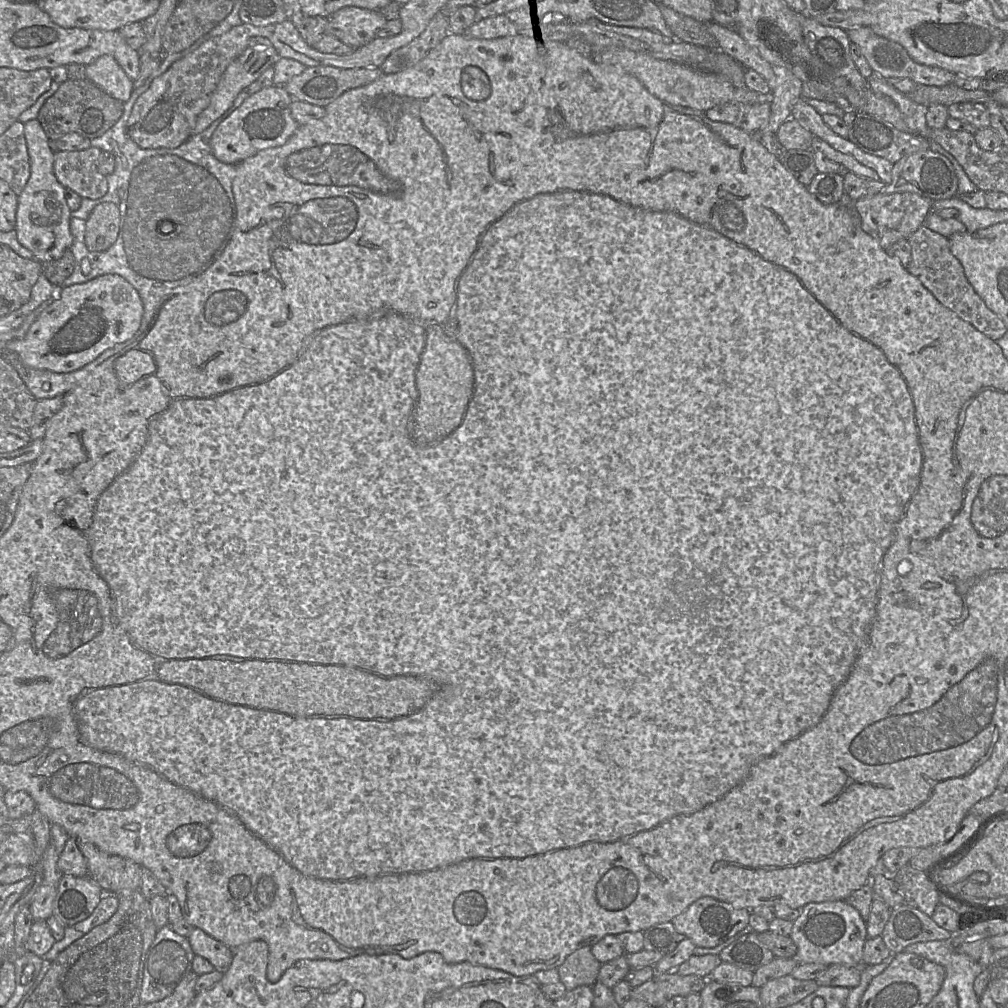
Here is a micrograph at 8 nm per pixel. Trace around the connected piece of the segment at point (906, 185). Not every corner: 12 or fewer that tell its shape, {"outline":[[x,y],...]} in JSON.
{"outline":[[929,149],[894,163],[883,192],[932,201],[958,194],[945,156]]}

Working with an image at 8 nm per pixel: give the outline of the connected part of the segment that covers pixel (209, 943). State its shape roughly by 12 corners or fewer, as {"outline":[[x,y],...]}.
{"outline":[[197,927],[187,939],[194,954],[224,973],[233,951]]}

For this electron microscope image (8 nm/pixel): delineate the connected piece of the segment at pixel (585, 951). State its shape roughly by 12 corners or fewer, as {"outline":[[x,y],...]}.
{"outline":[[591,947],[571,953],[557,968],[566,991],[597,982],[601,963]]}

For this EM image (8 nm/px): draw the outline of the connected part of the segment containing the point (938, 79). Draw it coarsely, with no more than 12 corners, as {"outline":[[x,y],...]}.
{"outline":[[869,26],[845,30],[873,71],[917,85],[953,84],[955,74],[915,62]]}

